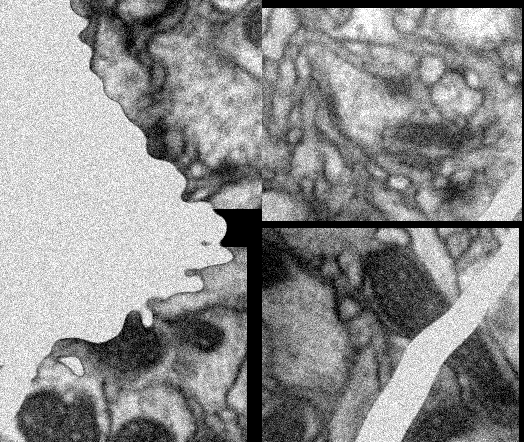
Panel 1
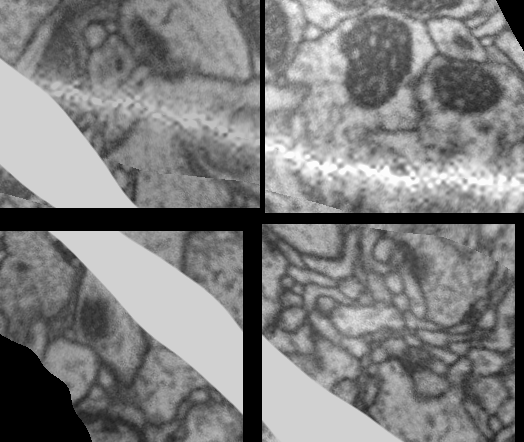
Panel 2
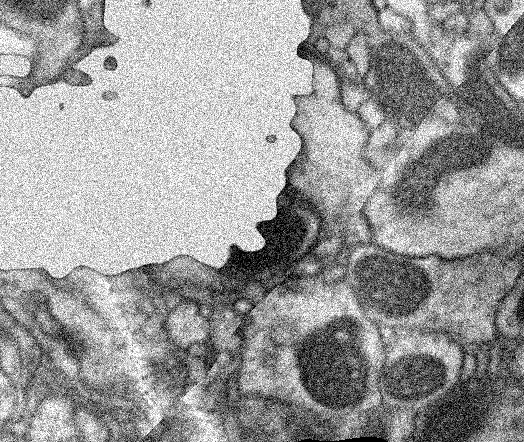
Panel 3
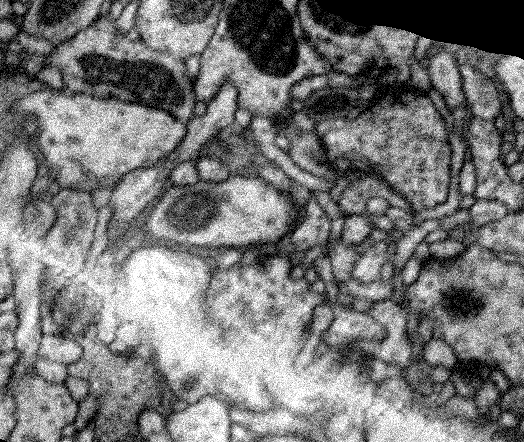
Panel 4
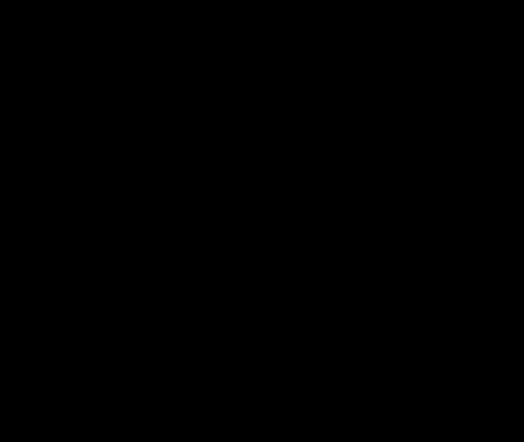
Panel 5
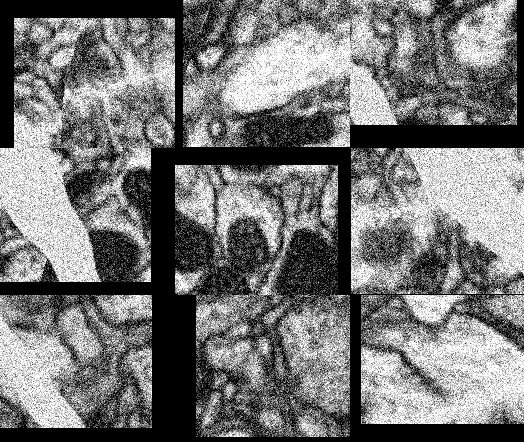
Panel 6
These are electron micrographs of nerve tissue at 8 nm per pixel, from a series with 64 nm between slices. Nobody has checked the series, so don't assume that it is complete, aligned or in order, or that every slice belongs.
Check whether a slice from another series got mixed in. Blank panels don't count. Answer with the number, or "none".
none

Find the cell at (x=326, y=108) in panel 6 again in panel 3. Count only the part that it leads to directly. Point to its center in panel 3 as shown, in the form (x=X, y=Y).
(x=421, y=294)

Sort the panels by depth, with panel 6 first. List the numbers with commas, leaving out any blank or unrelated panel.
6, 4, 2, 1, 3

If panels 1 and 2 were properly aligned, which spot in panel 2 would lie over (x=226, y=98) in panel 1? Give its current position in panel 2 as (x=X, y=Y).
(x=213, y=275)

